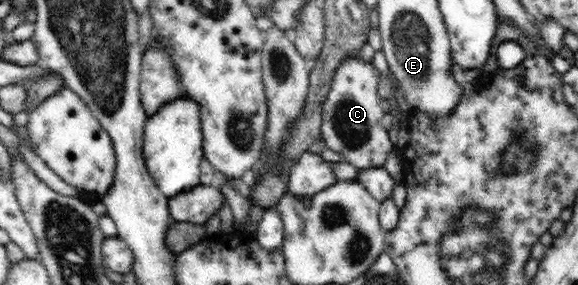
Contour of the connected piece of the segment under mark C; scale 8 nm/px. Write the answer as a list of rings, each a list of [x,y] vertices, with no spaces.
[[[348,56],[339,66],[331,82],[331,88],[323,100],[323,118],[321,118],[320,133],[327,147],[344,156],[345,161],[358,168],[381,168],[387,162],[389,154],[393,152],[393,142],[390,140],[389,132],[383,127],[383,116],[385,111],[381,107],[378,87],[381,74],[374,64],[365,63],[359,56]]]

